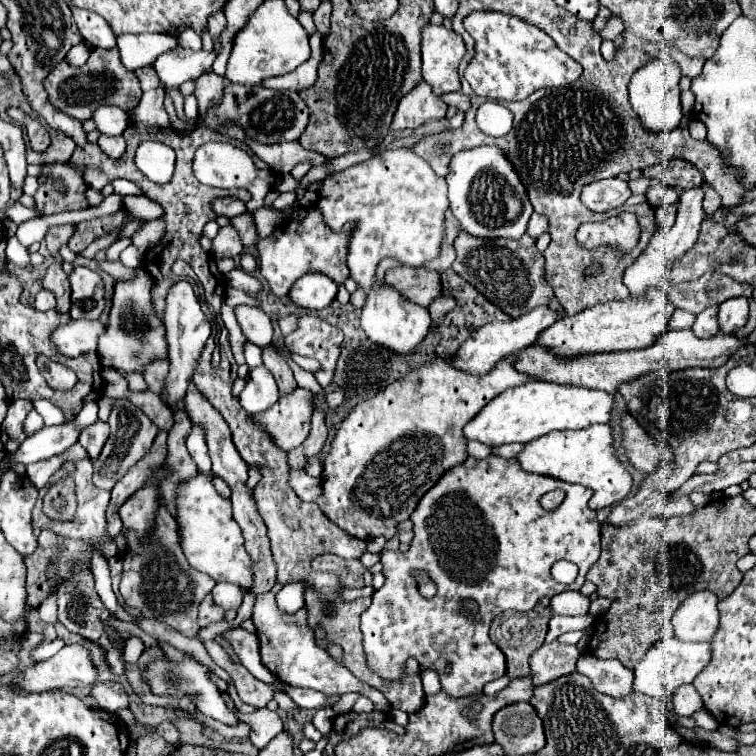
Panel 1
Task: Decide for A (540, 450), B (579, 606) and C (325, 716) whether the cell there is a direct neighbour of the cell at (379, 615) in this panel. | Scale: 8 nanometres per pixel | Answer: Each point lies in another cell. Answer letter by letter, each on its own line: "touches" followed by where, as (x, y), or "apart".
A: touches (560, 479)
B: touches (564, 591)
C: apart

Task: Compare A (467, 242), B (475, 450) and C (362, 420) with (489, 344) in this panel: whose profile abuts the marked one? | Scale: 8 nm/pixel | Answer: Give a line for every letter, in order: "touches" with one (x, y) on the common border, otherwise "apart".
A: touches (529, 310)
B: apart
C: touches (480, 373)

